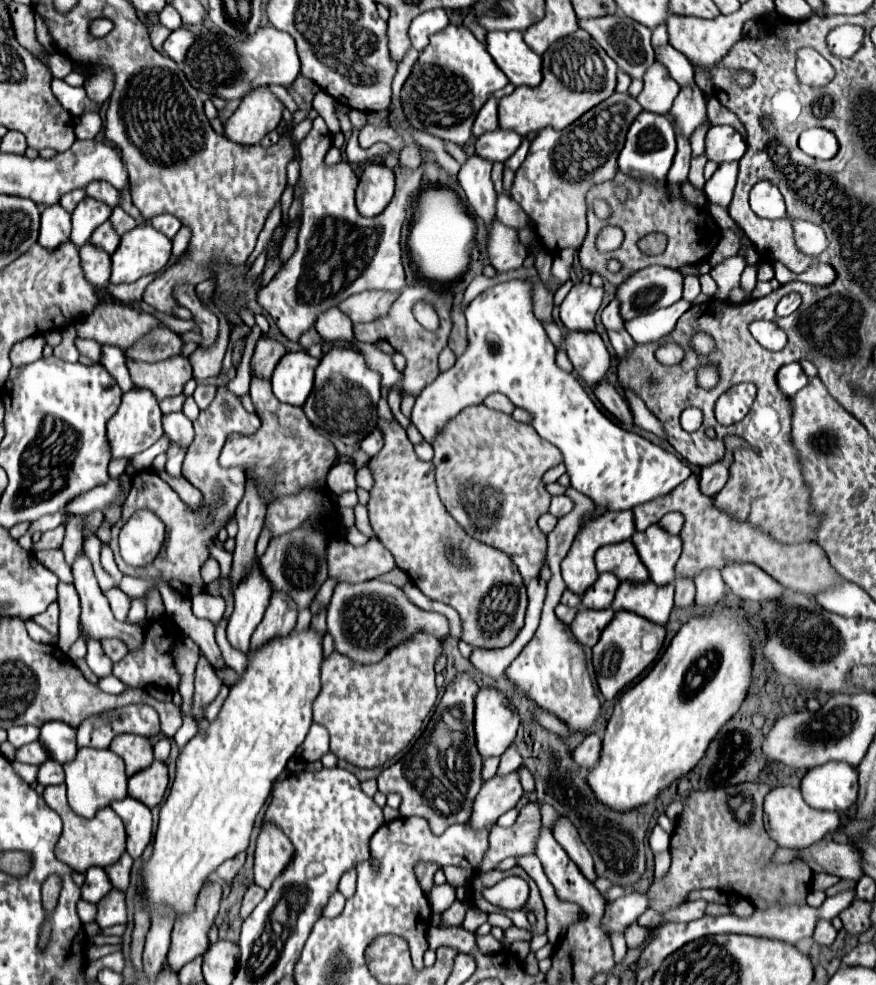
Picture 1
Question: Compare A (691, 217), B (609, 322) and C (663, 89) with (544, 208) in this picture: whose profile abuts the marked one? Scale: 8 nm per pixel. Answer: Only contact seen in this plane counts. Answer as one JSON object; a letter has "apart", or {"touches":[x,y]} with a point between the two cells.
{"A":{"touches":[586,205]},"B":"apart","C":{"touches":[639,103]}}

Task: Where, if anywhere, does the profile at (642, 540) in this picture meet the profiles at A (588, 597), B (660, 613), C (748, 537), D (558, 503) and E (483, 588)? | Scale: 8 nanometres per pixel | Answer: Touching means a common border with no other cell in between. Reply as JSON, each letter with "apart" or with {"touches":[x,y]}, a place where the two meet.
{"A":"apart","B":{"touches":[659,585]},"C":{"touches":[679,555]},"D":"apart","E":"apart"}

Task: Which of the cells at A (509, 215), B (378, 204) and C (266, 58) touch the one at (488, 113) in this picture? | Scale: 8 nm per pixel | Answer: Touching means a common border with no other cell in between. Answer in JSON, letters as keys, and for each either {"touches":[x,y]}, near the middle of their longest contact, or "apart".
{"A":"apart","B":"apart","C":"apart"}

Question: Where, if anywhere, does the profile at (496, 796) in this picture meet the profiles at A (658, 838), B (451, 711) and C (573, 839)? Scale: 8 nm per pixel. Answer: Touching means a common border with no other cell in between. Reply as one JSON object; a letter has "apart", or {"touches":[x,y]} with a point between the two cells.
{"A":"apart","B":{"touches":[473,801]},"C":"apart"}

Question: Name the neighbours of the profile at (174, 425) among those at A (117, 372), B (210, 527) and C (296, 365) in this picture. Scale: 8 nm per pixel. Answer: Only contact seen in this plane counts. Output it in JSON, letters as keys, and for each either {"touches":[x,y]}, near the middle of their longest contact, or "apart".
{"A":"apart","B":{"touches":[193,436]},"C":"apart"}

